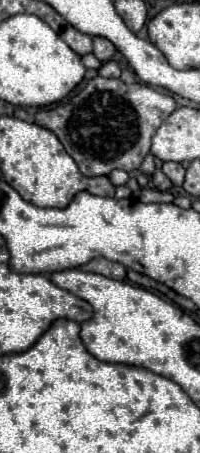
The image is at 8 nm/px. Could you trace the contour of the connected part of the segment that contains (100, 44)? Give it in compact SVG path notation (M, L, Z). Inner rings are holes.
M97 36L97 38L93 38L93 54L95 54L97 60L109 62L113 58L113 54L115 54L115 46L109 40Z

